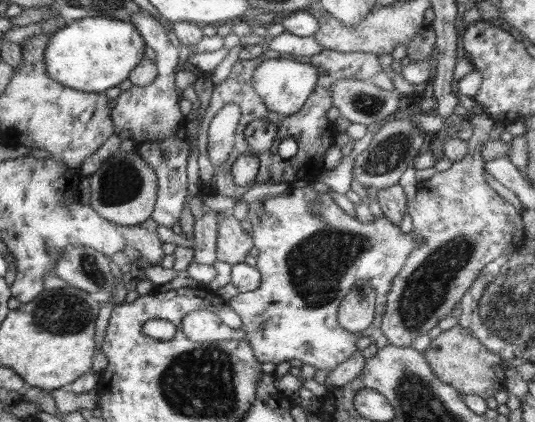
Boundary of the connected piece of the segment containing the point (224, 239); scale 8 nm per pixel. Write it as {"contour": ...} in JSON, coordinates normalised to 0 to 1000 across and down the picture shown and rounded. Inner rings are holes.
{"contour":[[[406,500],[406,576],[404,576],[404,611],[411,621],[443,628],[443,623],[454,623],[462,618],[458,609],[465,604],[469,585],[473,585],[473,571],[469,571],[469,557],[462,557],[450,538],[450,528],[439,519],[439,514],[421,514],[421,507],[428,507],[428,500]]]}

